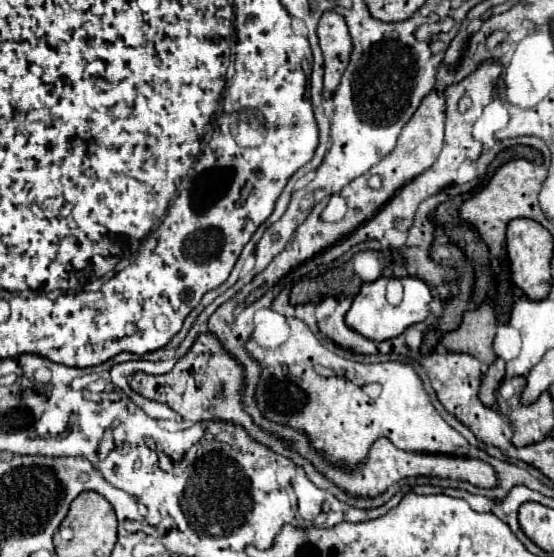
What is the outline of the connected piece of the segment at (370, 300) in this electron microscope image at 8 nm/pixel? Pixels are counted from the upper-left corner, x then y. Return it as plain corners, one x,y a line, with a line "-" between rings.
379,276
375,282
365,282
359,290
359,294
353,298
353,304
345,316
345,322
349,328
353,328
355,332
359,332
361,336
373,340
373,342
383,342
383,340
391,340
397,338
399,334
403,334
409,326
423,322
429,314
429,302
433,302
433,292
431,286
421,280
421,278
401,278
401,284
405,288
403,300
399,306
391,306
385,300
385,286
387,286
387,278

